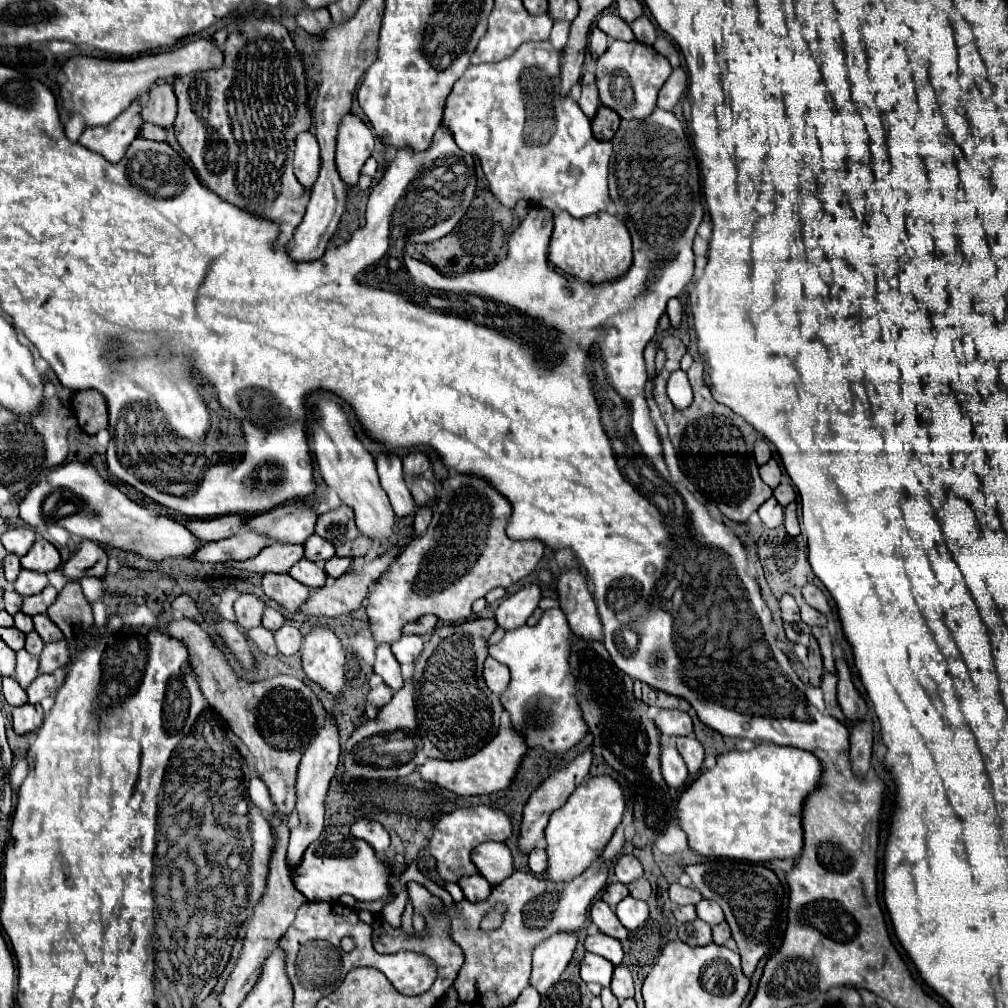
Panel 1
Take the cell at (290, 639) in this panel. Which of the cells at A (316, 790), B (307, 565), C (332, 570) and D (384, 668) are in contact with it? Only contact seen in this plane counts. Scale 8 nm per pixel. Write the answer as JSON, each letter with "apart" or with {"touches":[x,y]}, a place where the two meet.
{"A":"apart","B":"apart","C":"apart","D":"apart"}

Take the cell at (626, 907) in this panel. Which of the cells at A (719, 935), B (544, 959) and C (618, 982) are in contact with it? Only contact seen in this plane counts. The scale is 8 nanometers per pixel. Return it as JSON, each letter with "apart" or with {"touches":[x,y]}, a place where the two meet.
{"A":"apart","B":"apart","C":"apart"}

